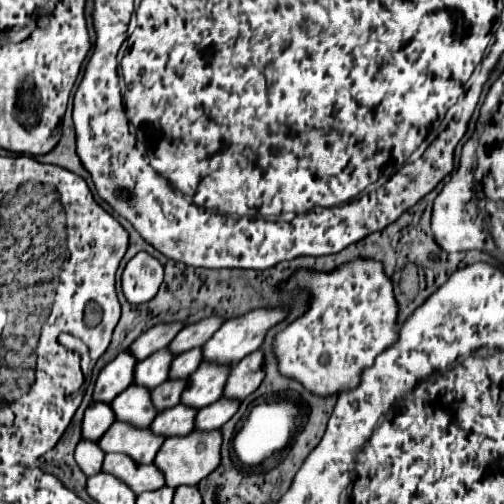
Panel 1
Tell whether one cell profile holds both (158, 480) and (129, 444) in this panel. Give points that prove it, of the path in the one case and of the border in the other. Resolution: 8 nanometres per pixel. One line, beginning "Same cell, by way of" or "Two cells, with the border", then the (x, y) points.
Two cells, with the border (106, 454), (124, 453), (125, 455), (129, 455), (129, 457), (131, 457), (133, 461), (136, 461), (140, 464), (154, 463)

